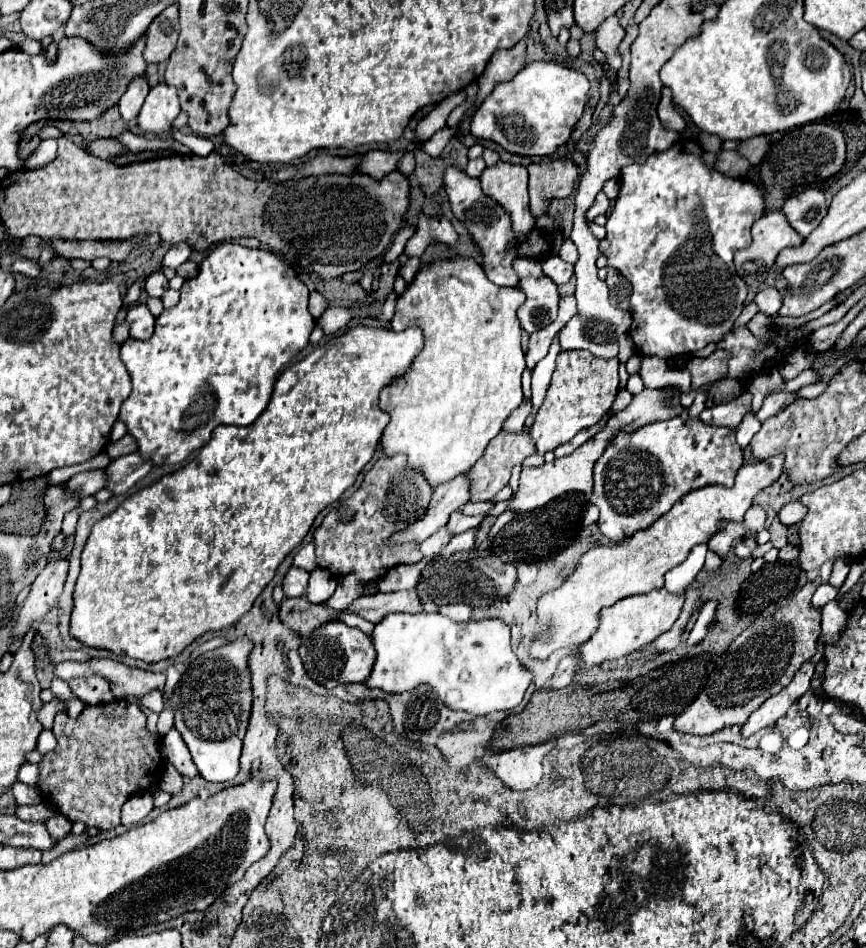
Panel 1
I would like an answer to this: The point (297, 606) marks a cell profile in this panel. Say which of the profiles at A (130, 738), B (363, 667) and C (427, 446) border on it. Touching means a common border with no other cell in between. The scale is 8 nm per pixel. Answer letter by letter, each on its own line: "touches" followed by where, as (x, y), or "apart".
A: apart
B: touches (319, 626)
C: apart

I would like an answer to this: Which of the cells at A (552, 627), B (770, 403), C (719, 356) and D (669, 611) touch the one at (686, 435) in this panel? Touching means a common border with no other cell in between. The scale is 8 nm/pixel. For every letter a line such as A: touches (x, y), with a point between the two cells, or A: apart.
A: touches (676, 502)
B: apart
C: apart
D: apart

